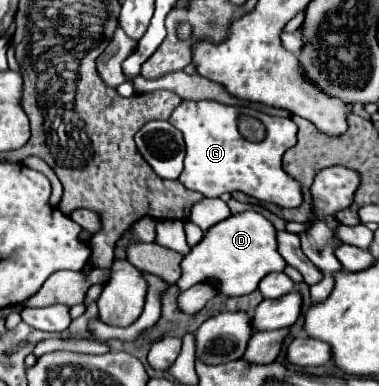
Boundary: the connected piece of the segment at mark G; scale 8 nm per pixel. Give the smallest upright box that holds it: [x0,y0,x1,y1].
[169,102,301,208]

